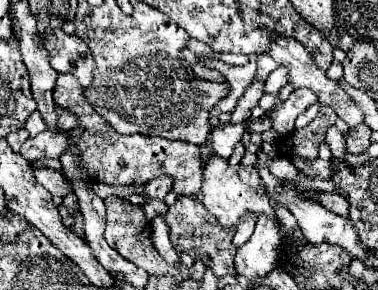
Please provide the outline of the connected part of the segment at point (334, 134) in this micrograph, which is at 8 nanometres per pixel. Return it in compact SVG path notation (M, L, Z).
M330 126L326 132L326 142L332 148L332 156L338 160L344 160L344 152L346 152L346 140L342 136L342 132L336 126Z

